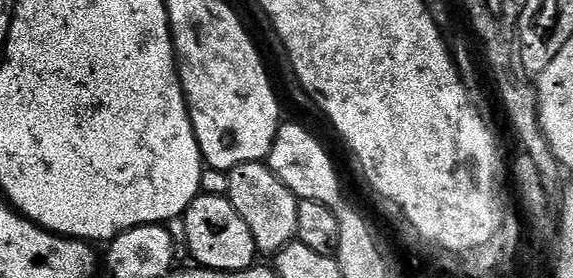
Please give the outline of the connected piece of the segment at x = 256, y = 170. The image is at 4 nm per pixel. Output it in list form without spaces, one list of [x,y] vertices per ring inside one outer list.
[[[266,162],[242,163],[231,171],[226,172],[226,174],[229,181],[226,198],[231,200],[233,209],[237,209],[237,213],[241,213],[245,225],[249,225],[249,233],[253,233],[253,241],[256,248],[260,252],[268,251],[268,253],[274,253],[280,251],[287,243],[292,242],[297,229],[297,205],[299,204],[299,199],[271,171],[268,164]]]

